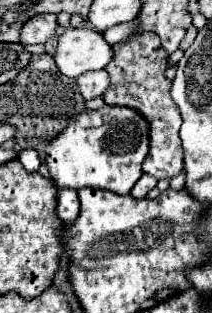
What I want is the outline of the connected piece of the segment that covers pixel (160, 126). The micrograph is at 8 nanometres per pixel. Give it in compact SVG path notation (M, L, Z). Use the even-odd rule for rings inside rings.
M145 32L145 34L139 34L131 40L123 40L119 44L113 44L113 60L107 64L107 72L111 76L111 86L103 96L107 104L135 108L149 120L149 124L151 124L151 150L143 162L143 172L147 172L149 176L153 176L157 180L163 180L163 178L171 180L183 172L183 146L179 142L179 128L181 128L183 120L181 120L179 108L175 106L175 102L169 94L171 82L165 78L165 68L167 68L167 54L161 48L159 36L153 32Z

